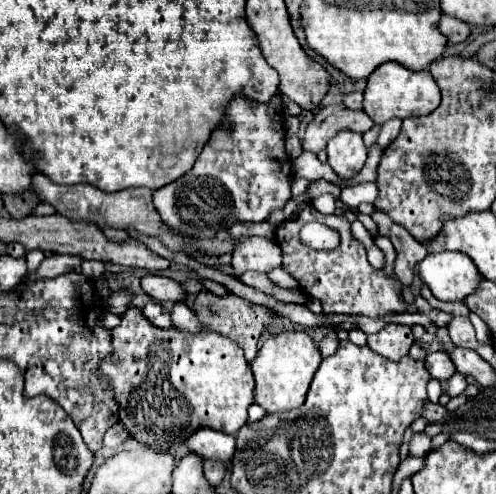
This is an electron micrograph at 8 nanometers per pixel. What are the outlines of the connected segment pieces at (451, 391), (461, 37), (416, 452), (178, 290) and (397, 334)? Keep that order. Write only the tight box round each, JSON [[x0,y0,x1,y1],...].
[[448,373,466,397],[440,15,472,45],[410,433,432,457],[142,275,188,303],[368,323,414,361]]

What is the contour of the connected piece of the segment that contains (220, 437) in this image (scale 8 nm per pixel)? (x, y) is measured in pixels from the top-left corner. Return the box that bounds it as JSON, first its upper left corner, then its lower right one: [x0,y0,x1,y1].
[186,429,236,463]

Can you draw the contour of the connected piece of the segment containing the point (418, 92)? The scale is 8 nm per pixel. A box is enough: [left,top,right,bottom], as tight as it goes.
[364,63,440,125]

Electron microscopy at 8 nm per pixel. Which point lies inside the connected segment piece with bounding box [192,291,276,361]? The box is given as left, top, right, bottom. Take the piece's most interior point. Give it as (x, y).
(231, 316)

